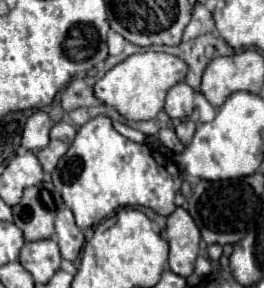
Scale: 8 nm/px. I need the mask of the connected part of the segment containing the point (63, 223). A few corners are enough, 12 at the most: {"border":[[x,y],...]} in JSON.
{"border":[[70,209],[56,215],[56,239],[62,257],[76,261],[84,233]]}

